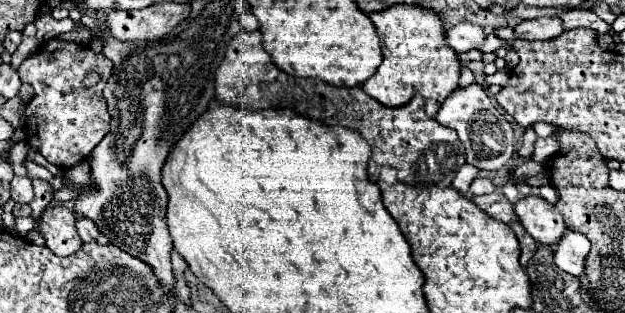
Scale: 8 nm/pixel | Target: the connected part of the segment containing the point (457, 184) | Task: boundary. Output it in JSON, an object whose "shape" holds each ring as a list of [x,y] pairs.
{"shape":[[[463,164],[463,168],[459,168],[459,172],[455,174],[451,186],[459,192],[459,194],[467,194],[469,192],[469,184],[479,176],[479,170],[477,168],[471,168],[469,164]]]}

